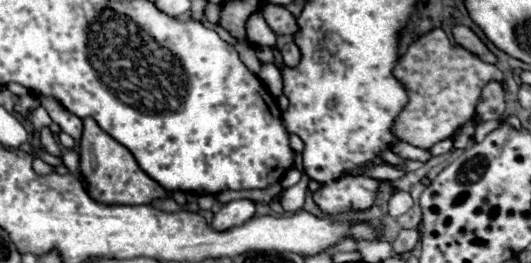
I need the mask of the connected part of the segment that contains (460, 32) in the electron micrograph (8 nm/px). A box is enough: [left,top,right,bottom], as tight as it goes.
[452,26,498,64]

